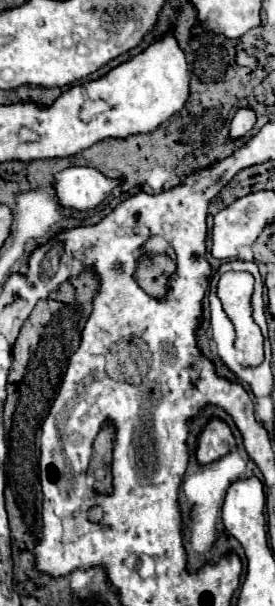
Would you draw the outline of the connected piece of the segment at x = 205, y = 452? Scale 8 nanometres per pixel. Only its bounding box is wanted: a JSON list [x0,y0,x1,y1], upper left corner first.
[195,417,237,467]

